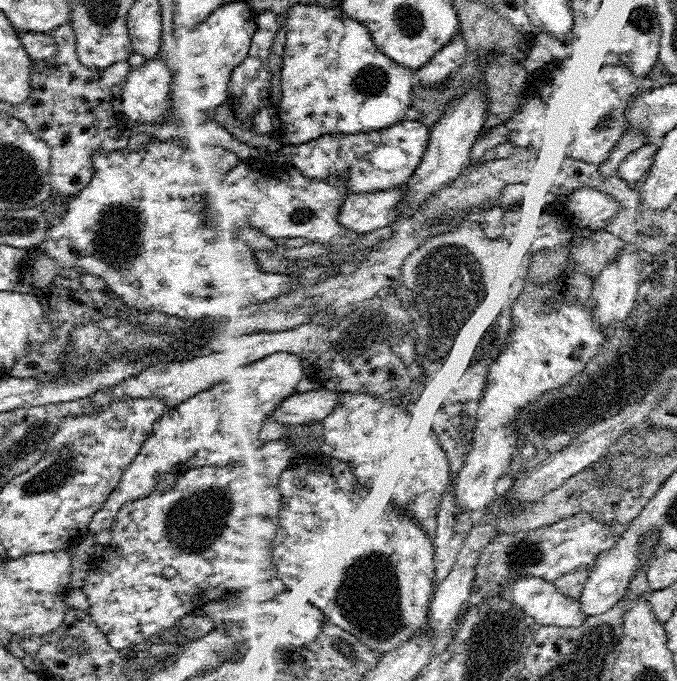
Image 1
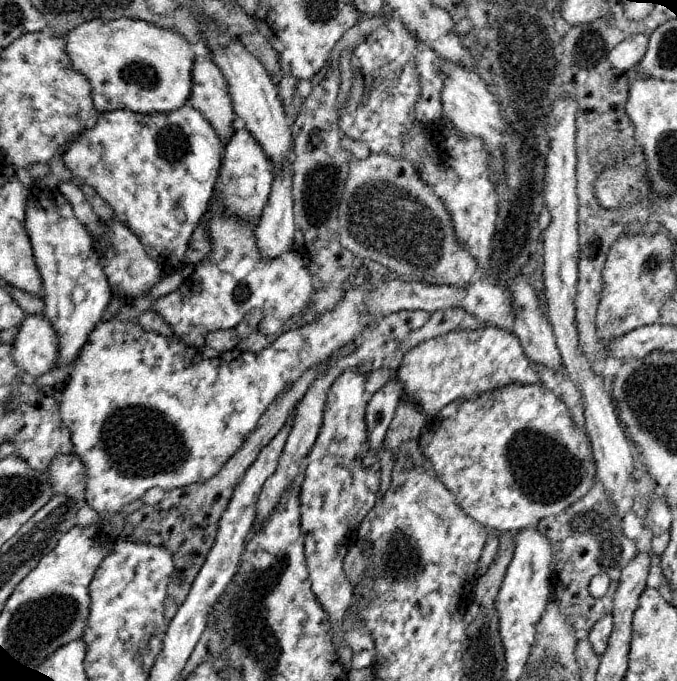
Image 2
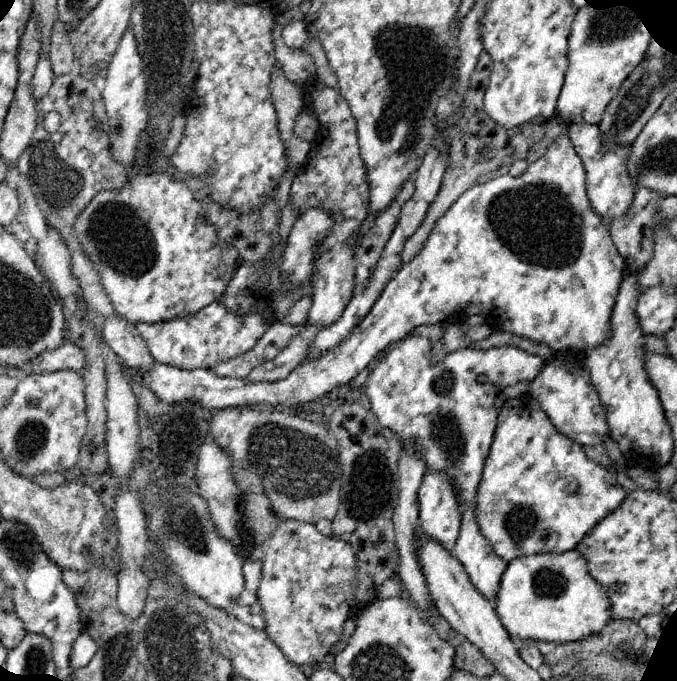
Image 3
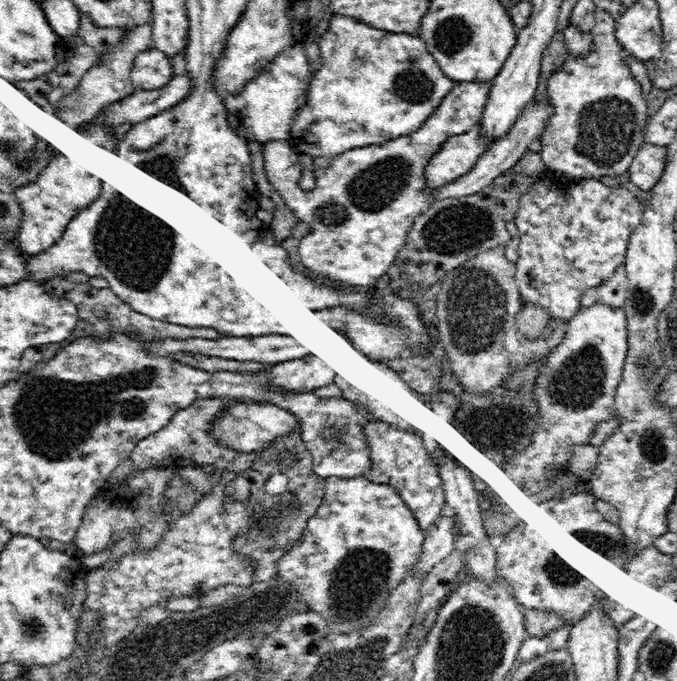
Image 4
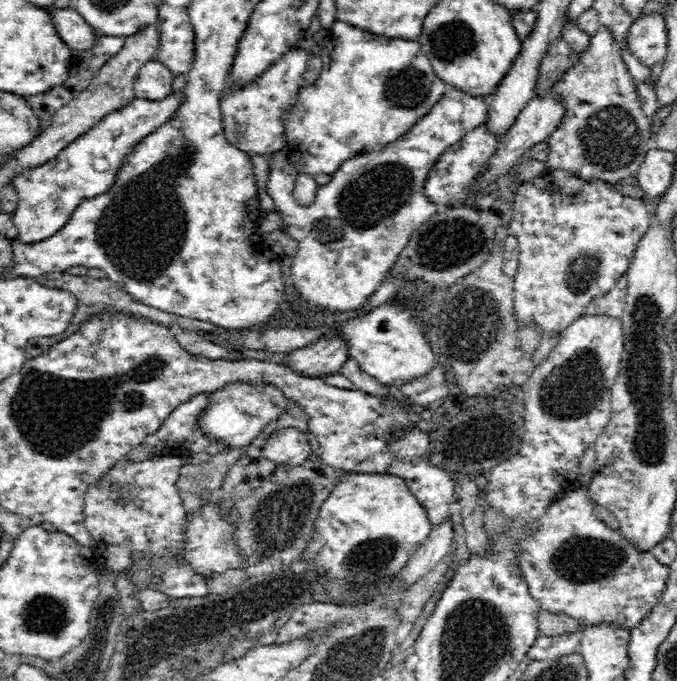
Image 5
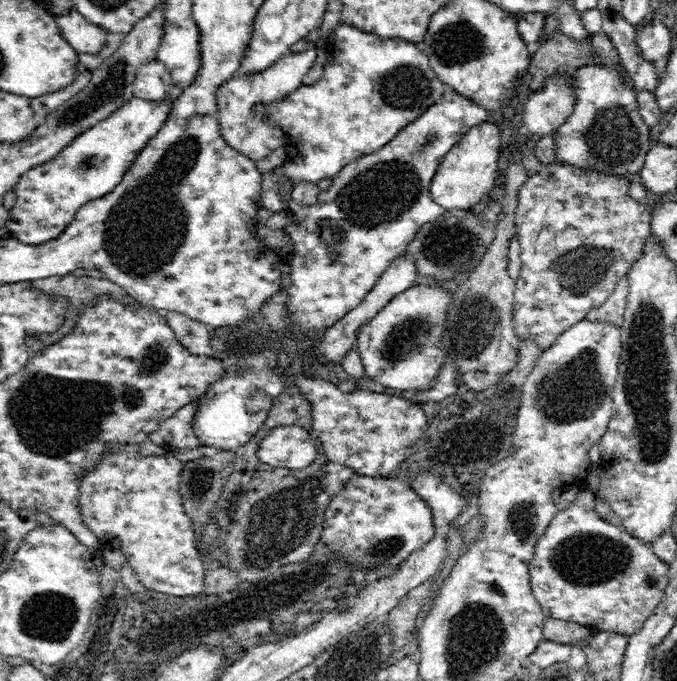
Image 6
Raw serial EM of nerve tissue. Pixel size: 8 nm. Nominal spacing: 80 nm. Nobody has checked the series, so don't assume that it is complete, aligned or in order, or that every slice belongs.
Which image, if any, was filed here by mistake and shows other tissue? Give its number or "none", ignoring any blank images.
none

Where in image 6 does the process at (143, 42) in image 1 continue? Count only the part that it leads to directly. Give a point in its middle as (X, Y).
(180, 51)

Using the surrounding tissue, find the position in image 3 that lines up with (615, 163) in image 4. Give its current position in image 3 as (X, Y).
(348, 667)

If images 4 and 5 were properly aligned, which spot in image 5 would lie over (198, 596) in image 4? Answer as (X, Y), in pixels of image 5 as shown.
(208, 584)

